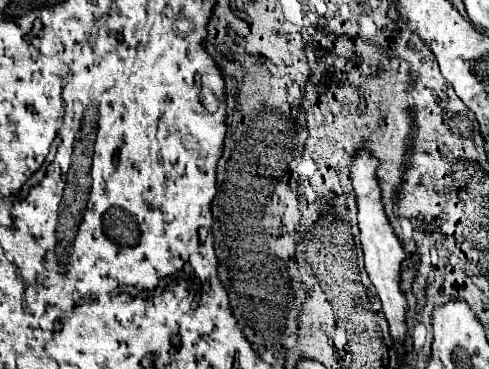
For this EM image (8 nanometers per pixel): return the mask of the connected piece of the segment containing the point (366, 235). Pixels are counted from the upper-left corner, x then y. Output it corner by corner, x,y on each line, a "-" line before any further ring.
356,151
356,159
354,159
354,165
350,169
350,175
352,175
352,183
354,183
354,191
356,191
356,201
358,201
358,227
360,227
360,239
362,239
362,251
364,251
364,265
366,265
366,273
372,281
372,285
378,289
378,295
380,295
380,301
382,301
382,307
384,307
384,315
390,323
390,335
394,337
394,341
398,343
398,349
400,349
400,343
406,335
406,321
404,321
404,311
406,311
406,299
398,287
398,281
400,281
400,261
406,257
404,249
402,249
402,243
398,241
392,225
388,223
388,217
384,213
384,207
380,203
380,187
378,187
378,181
376,181
376,165
378,165
378,159
374,159
368,151

